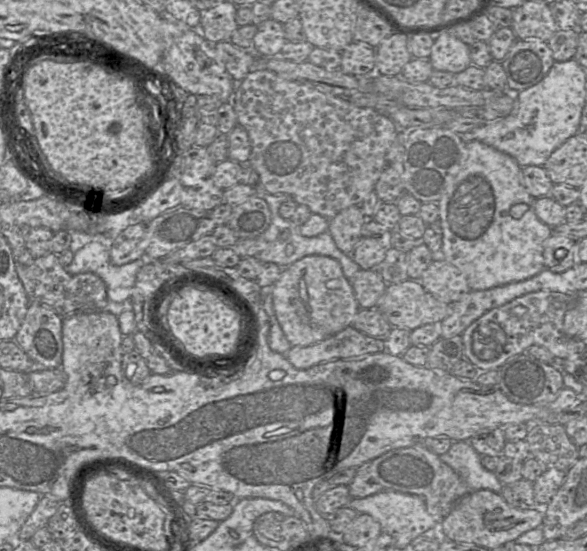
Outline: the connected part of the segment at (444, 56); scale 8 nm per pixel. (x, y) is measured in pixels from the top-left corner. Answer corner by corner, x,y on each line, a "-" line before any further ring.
449,31
435,36
431,54
428,58
434,70
457,74
472,64
467,44

